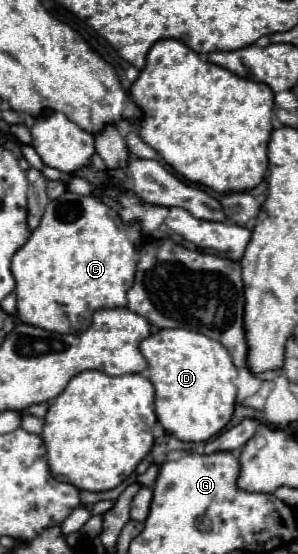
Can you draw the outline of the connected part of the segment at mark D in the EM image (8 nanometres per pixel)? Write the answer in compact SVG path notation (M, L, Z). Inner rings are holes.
M159 330L141 342L155 388L155 412L163 428L185 442L209 442L231 420L237 396L237 368L223 344L199 332Z

